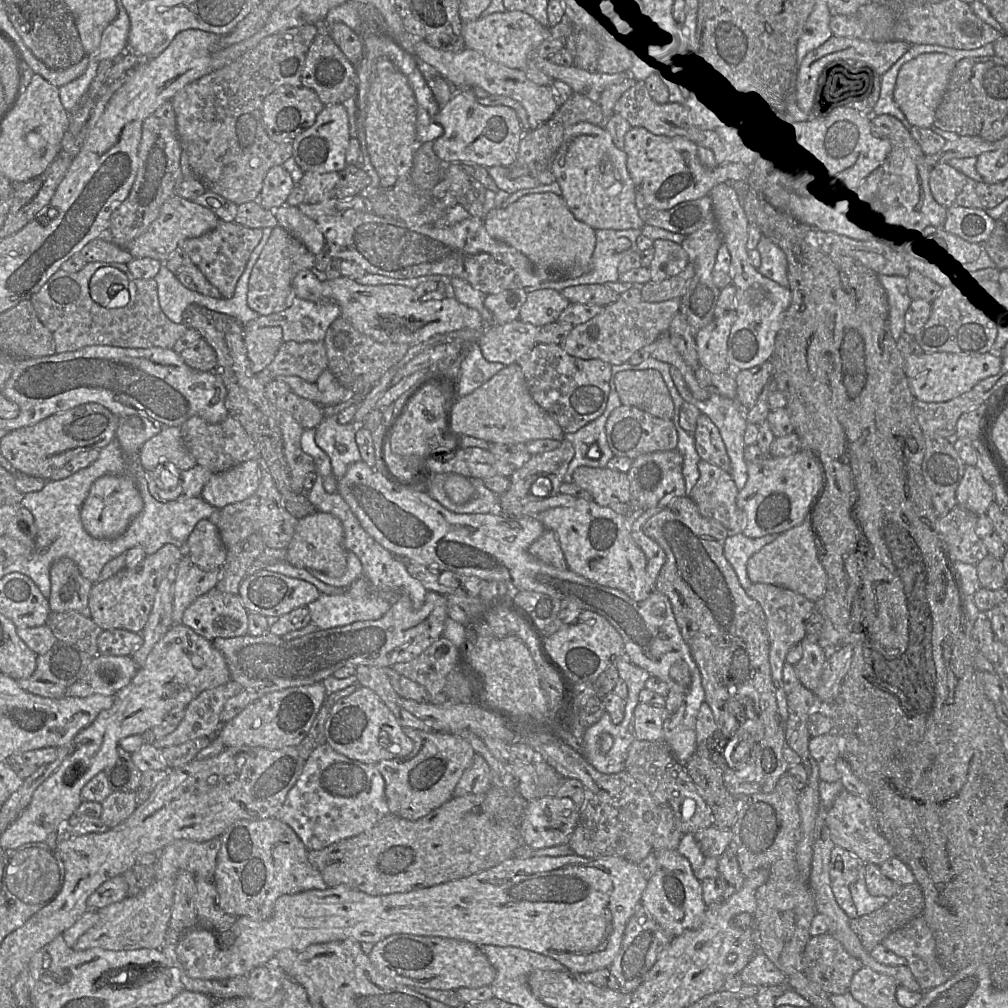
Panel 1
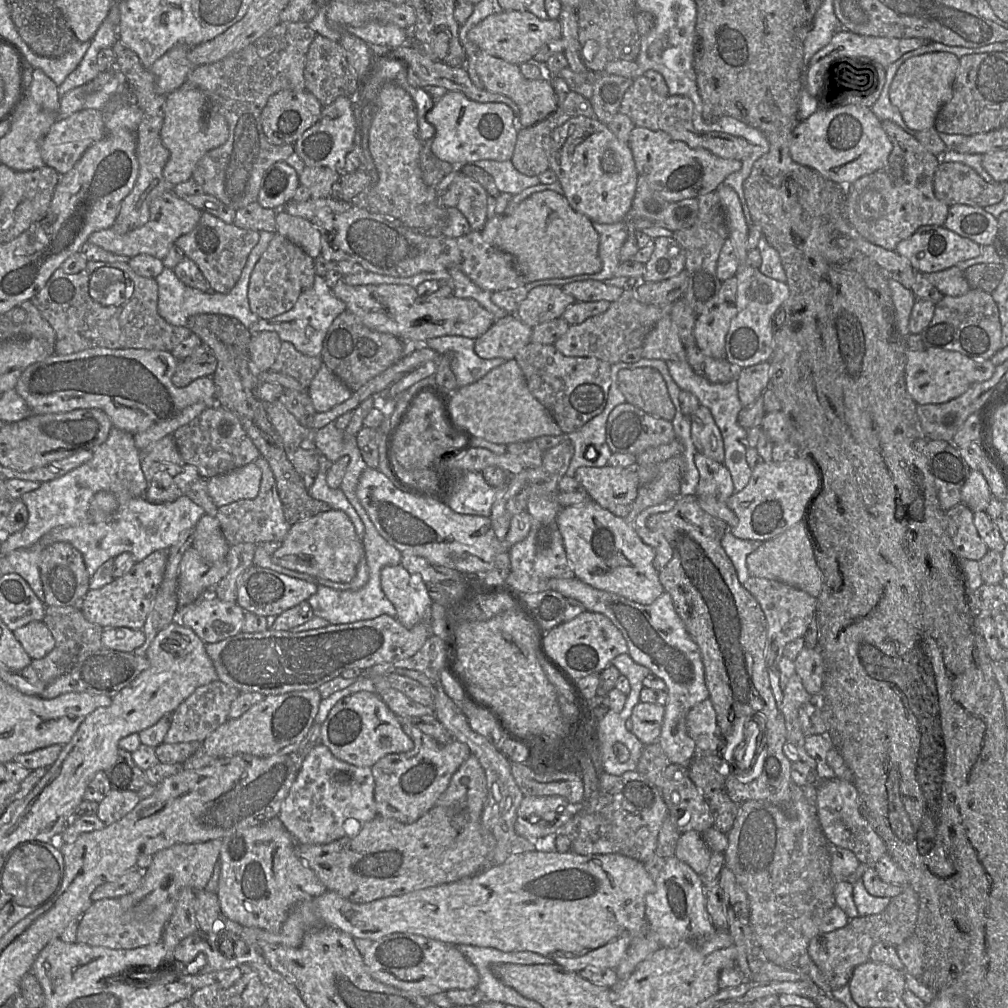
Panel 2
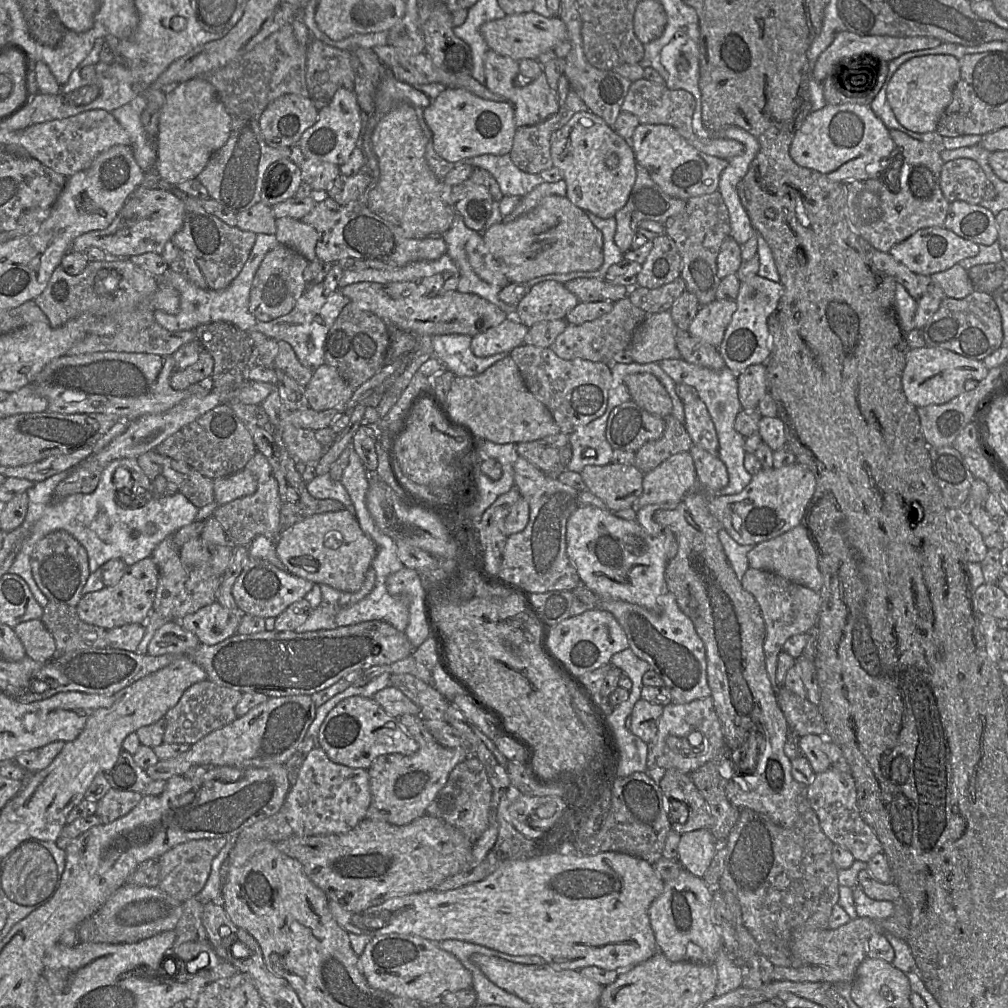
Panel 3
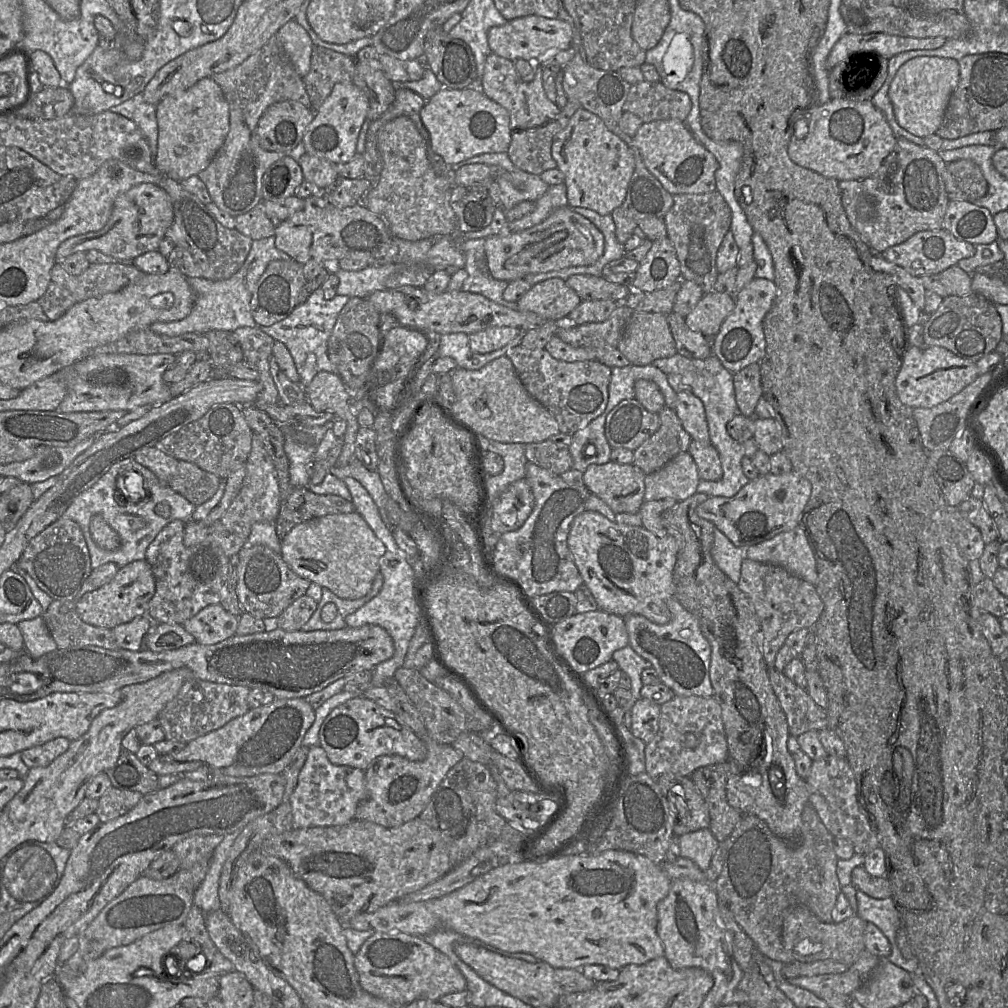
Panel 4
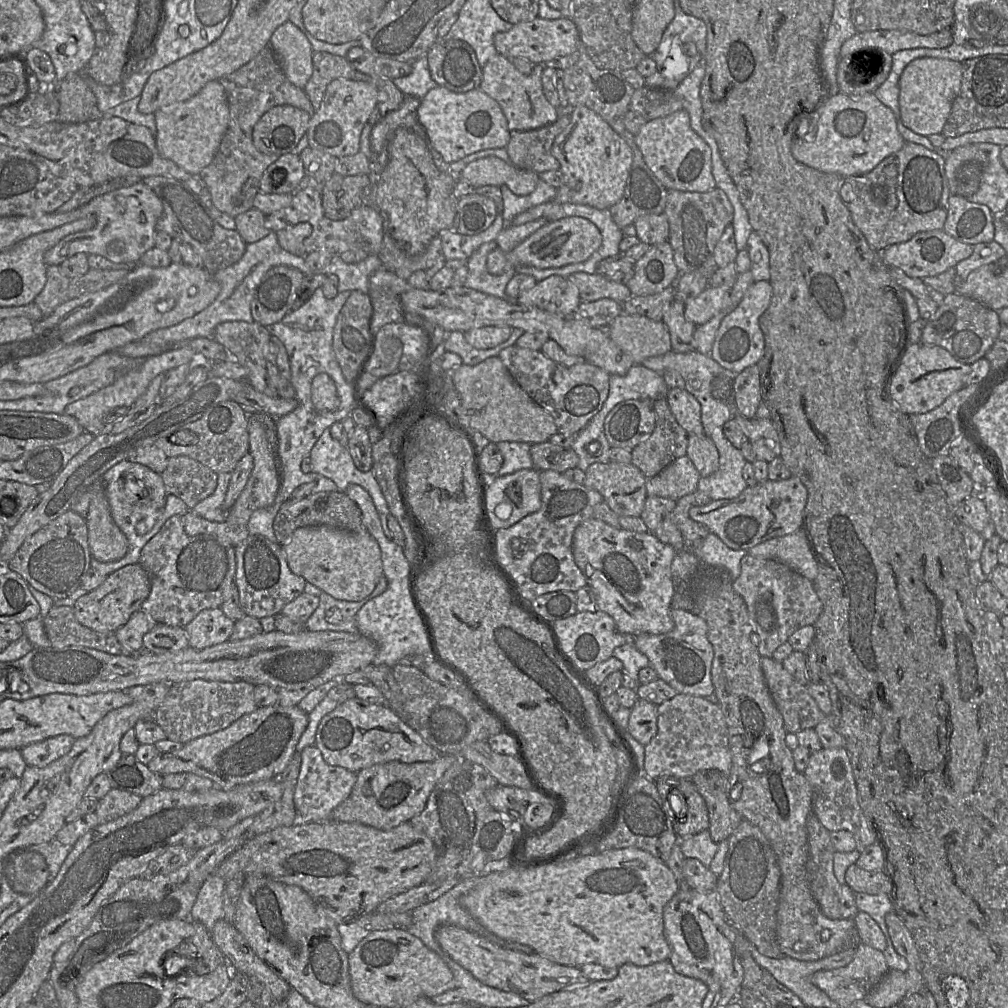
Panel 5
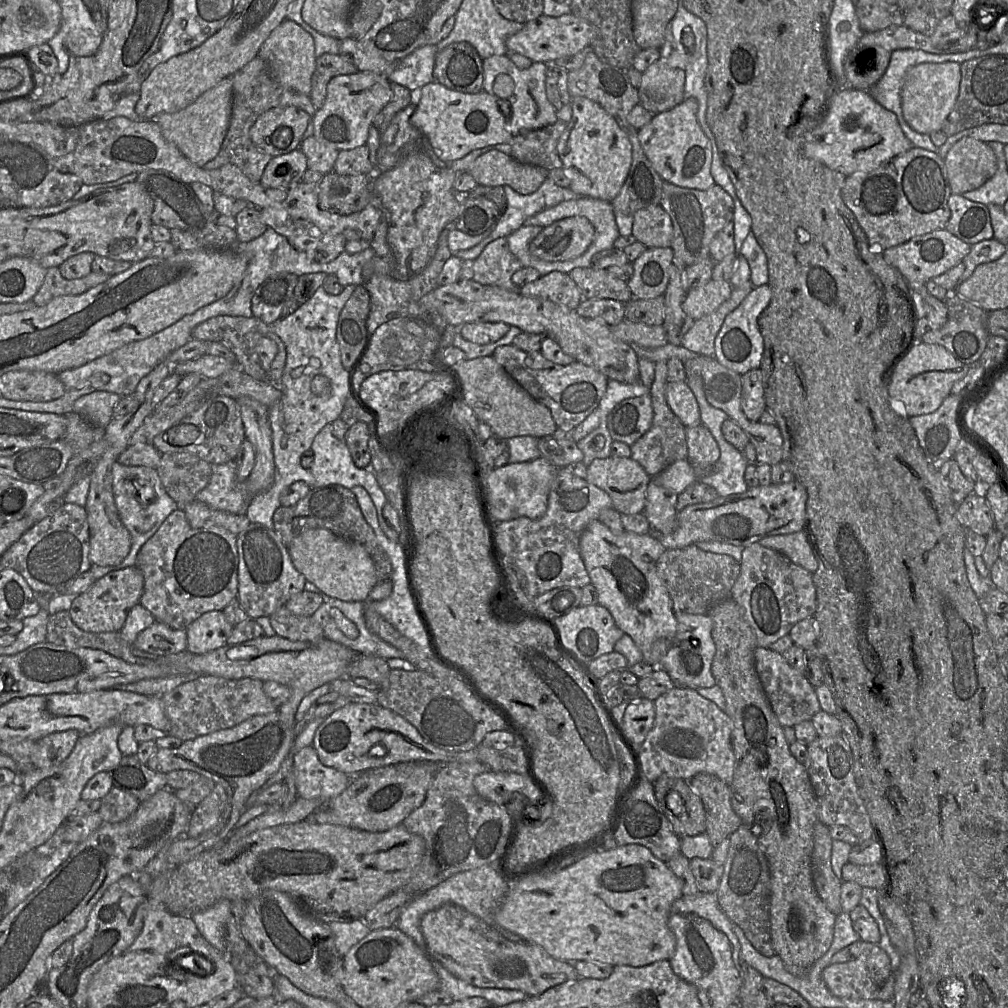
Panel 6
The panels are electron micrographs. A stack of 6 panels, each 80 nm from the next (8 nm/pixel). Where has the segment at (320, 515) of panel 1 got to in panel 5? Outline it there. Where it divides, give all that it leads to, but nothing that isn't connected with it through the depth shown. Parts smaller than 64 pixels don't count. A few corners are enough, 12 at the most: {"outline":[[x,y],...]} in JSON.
{"outline":[[300,527],[282,547],[294,574],[338,600],[384,575],[365,528]]}

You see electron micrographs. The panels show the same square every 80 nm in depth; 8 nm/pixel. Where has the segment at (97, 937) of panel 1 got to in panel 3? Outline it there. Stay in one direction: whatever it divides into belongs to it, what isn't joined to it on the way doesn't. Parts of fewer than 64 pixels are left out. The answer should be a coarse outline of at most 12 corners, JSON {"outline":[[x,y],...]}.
{"outline":[[226,838],[191,840],[158,858],[158,887],[184,902],[205,886]]}

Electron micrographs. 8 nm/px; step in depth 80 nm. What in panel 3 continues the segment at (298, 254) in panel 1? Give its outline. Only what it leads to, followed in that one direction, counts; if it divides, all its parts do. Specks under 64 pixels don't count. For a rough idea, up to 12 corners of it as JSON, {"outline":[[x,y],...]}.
{"outline":[[283,244],[254,276],[249,311],[270,322],[292,311],[309,263]]}

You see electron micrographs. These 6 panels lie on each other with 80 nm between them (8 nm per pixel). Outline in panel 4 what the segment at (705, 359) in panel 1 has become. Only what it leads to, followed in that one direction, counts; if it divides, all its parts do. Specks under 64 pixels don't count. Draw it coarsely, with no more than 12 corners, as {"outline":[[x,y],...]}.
{"outline":[[705,293],[685,317],[713,338],[735,308],[735,295]]}

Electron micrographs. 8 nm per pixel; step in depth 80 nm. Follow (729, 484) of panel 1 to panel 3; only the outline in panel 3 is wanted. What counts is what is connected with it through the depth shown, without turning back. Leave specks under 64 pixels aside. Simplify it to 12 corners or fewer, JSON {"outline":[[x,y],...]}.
{"outline":[[697,445],[689,452],[697,487],[721,495],[729,477],[718,454]]}

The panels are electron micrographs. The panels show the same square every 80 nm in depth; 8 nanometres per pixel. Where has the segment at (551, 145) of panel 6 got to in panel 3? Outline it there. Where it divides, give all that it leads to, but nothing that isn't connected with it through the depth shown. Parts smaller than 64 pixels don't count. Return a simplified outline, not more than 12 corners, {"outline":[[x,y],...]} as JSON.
{"outline":[[572,90],[550,118],[516,129],[512,162],[523,172],[551,169],[552,134],[588,111]]}

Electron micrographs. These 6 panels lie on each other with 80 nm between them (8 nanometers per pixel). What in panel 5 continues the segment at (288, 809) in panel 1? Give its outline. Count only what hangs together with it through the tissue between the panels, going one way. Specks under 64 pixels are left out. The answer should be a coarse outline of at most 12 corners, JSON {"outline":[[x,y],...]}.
{"outline":[[314,745],[294,793],[297,823],[328,822],[357,774],[327,764]]}

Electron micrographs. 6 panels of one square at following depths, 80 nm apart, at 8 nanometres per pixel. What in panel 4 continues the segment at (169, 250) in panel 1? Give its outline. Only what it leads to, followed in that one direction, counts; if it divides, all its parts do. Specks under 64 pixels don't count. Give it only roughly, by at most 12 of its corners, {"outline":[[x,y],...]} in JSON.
{"outline":[[167,192],[119,195],[99,231],[63,241],[56,263],[98,250],[132,262],[158,250],[174,220]]}

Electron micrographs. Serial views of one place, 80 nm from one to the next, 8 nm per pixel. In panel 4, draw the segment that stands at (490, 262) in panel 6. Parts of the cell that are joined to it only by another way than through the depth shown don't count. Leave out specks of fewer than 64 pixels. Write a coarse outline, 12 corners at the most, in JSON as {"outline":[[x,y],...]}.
{"outline":[[485,239],[462,242],[467,279],[462,290],[511,309],[517,302],[503,298],[510,281],[489,272]]}

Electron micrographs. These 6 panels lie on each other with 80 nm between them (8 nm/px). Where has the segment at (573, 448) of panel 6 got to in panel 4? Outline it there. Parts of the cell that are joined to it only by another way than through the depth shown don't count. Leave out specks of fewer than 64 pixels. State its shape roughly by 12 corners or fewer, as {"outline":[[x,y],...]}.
{"outline":[[550,439],[525,445],[525,456],[553,474],[572,469],[568,448]]}

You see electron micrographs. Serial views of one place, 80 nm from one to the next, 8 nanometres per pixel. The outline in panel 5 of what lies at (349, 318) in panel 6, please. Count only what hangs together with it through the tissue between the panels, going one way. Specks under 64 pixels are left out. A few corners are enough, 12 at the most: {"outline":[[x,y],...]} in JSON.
{"outline":[[352,291],[333,351],[351,386],[373,348],[369,293]]}

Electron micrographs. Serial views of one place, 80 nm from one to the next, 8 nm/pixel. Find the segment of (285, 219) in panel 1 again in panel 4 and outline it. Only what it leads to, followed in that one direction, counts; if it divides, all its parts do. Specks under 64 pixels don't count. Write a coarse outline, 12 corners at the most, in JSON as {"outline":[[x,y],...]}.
{"outline":[[276,223],[275,246],[301,264],[311,257],[308,226]]}

